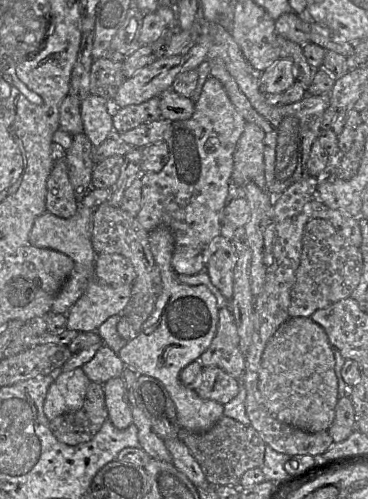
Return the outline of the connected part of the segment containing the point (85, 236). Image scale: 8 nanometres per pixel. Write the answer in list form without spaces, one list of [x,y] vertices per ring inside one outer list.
[[[88,192],[81,205],[78,204],[78,210],[70,218],[60,218],[49,212],[44,212],[36,218],[32,226],[29,244],[39,248],[48,248],[61,253],[64,253],[70,257],[75,264],[80,264],[85,269],[95,270],[95,261],[97,254],[92,247],[92,220],[93,211],[95,207],[93,206],[93,199],[90,197]]]

